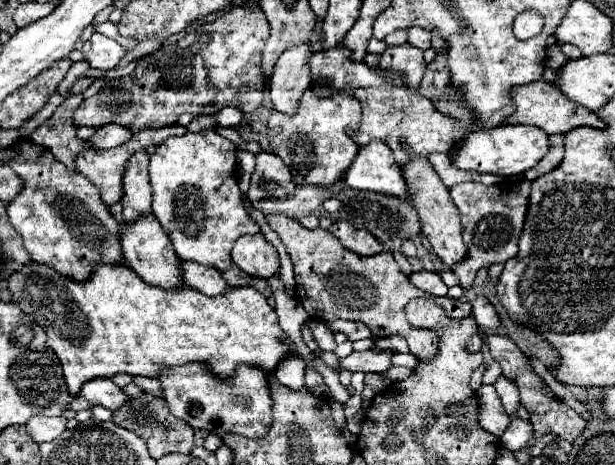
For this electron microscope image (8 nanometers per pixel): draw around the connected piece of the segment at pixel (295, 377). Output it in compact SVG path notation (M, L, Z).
M289 357L289 361L285 361L285 365L281 365L281 369L277 369L275 379L285 385L291 391L301 391L305 389L305 363L301 357Z

